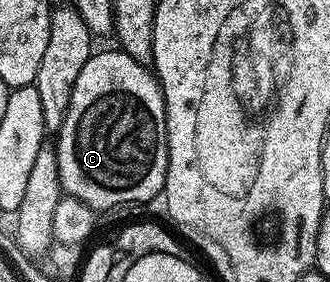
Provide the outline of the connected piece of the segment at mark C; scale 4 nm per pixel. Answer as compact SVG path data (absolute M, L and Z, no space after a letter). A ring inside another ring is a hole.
M112 47L105 53L93 52L86 67L82 67L57 137L60 138L55 138L54 144L60 188L67 196L89 205L93 211L116 209L135 201L152 201L155 197L157 200L163 194L168 174L168 117L164 113L164 94L160 91L159 80L119 48Z

